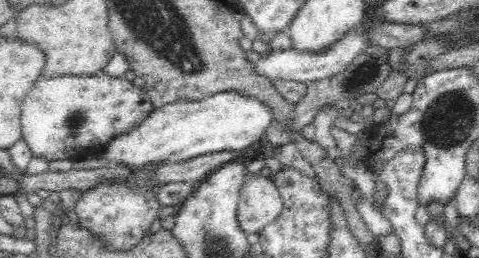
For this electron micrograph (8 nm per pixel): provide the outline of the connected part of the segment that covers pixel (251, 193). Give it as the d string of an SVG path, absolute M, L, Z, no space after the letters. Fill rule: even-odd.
M246 174L240 189L237 207L239 227L246 235L260 233L284 208L272 176Z

